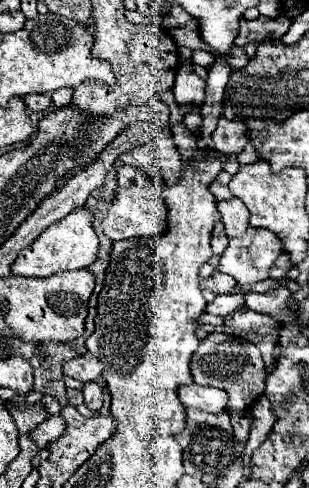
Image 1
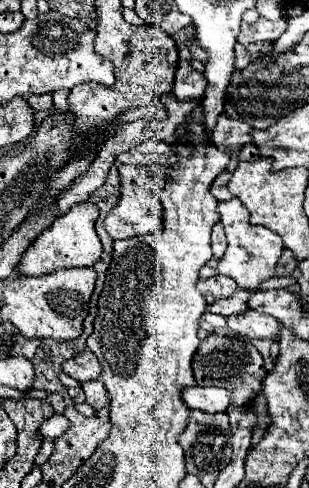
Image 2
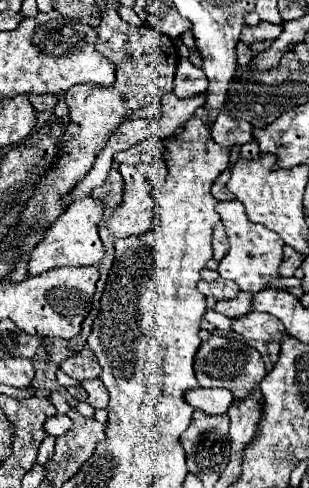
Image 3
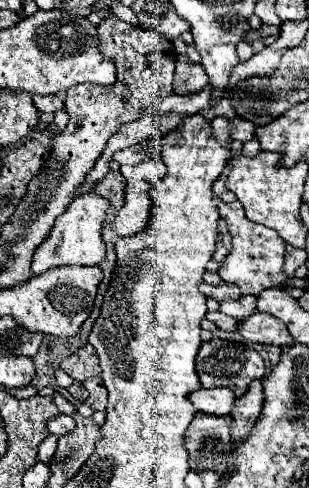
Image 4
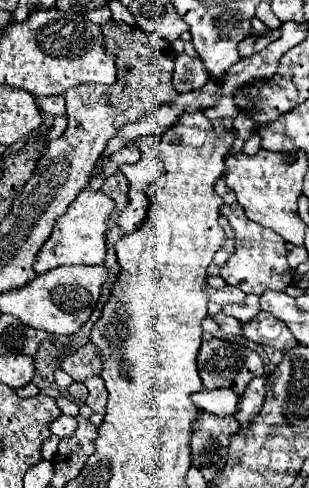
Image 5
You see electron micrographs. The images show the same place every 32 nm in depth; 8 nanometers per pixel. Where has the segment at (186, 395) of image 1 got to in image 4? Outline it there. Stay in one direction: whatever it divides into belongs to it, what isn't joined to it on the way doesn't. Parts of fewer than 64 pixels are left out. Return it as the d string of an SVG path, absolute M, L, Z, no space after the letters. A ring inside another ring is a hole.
M200 388L196 392L190 392L188 400L200 412L226 416L226 414L230 414L236 398L232 396L232 390L228 390L228 388L210 388L210 390Z

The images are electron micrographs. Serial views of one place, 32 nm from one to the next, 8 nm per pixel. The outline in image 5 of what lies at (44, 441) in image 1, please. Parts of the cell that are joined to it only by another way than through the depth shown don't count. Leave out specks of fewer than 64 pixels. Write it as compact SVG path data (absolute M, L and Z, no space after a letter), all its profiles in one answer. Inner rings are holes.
M60 414L56 420L50 422L50 432L64 438L64 436L70 436L74 430L76 430L76 418L74 416L64 416Z

